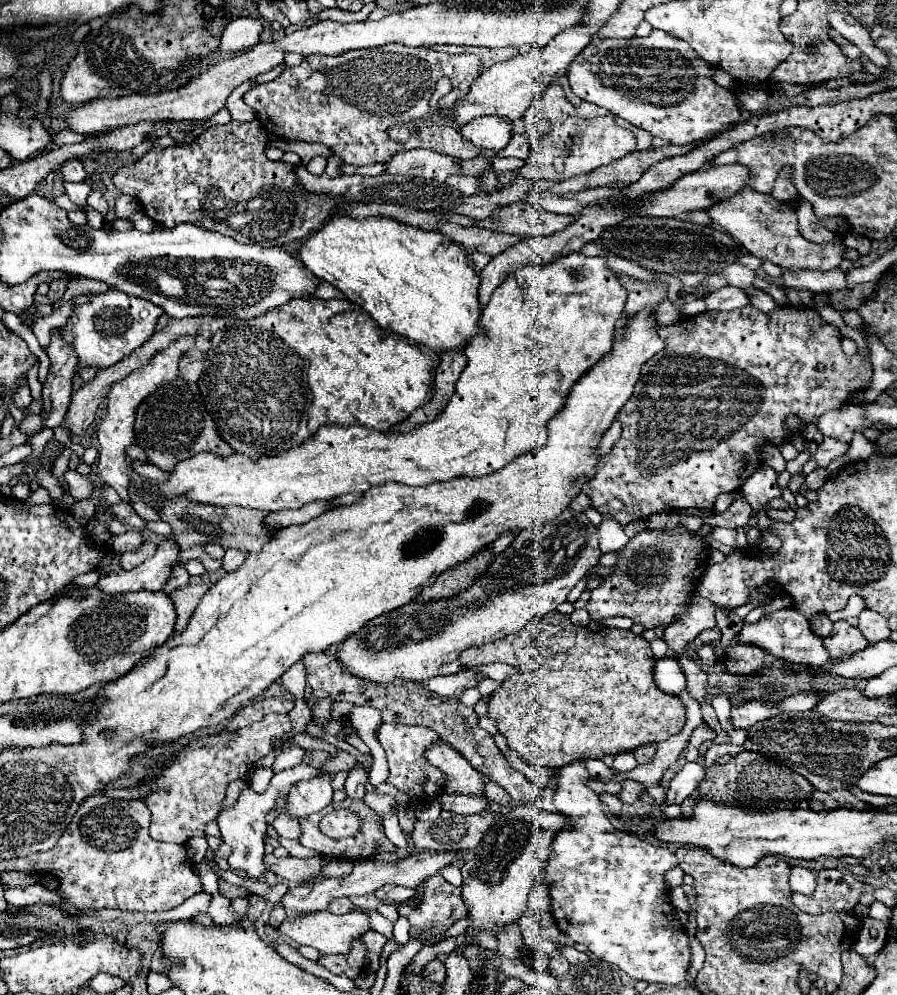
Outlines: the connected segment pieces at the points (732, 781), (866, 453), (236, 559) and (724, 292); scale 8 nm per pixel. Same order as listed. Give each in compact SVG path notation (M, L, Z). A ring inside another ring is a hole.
M741 751L739 755L731 757L725 763L713 763L711 767L707 767L705 779L701 781L699 789L697 789L701 799L709 799L713 803L723 803L729 807L737 807L737 809L747 809L747 811L775 811L781 805L795 805L799 801L809 801L811 793L813 793L813 785L789 771L789 767L781 767L775 761L769 761L767 757L761 755L751 755L749 751Z
M857 431L855 432L855 437L853 437L851 447L849 447L847 453L845 453L845 459L847 459L847 461L859 461L859 459L871 457L873 453L879 453L877 443L871 441L871 439L867 439L861 431Z
M229 549L227 553L225 553L225 557L223 557L223 569L225 571L237 571L241 565L243 565L243 561L245 561L247 557L245 557L245 553L243 551L237 551L237 549Z
M727 285L723 289L713 291L703 301L707 303L707 309L735 309L735 307L747 305L749 303L749 297L739 287Z

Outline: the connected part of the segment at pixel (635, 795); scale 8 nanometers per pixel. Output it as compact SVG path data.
M623 779L621 781L621 791L617 793L617 799L625 805L633 805L635 801L639 801L641 793L645 793L645 785L639 781L631 781L631 779Z

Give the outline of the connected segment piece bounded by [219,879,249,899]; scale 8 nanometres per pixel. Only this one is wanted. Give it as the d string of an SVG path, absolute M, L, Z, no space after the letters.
M219 879L219 895L231 899L231 897L247 897L249 891L243 889L243 887L235 887L235 885L229 885L227 881Z

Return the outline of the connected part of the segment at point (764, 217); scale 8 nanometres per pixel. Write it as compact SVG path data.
M751 187L741 189L737 195L723 199L715 203L711 209L707 209L707 215L711 217L713 225L723 229L725 233L731 233L751 255L759 259L769 259L777 263L783 269L789 267L813 267L813 269L829 269L839 267L845 259L845 243L809 243L805 241L797 231L797 213L793 203L777 201L769 193L759 193Z

